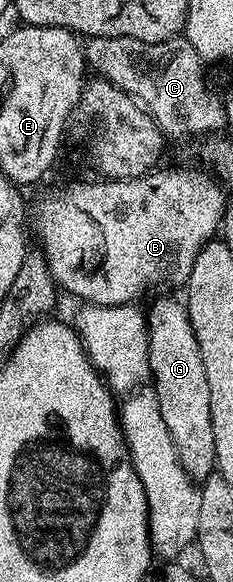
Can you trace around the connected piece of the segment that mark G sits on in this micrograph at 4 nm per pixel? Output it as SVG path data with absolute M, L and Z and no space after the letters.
M157 299L147 311L149 329L149 373L153 382L152 394L157 396L157 411L163 415L167 433L175 445L175 453L183 469L194 481L204 481L214 474L215 429L211 429L211 389L207 385L207 369L203 369L203 353L199 353L199 341L195 341L195 329L191 329L189 313L184 302L177 299Z

